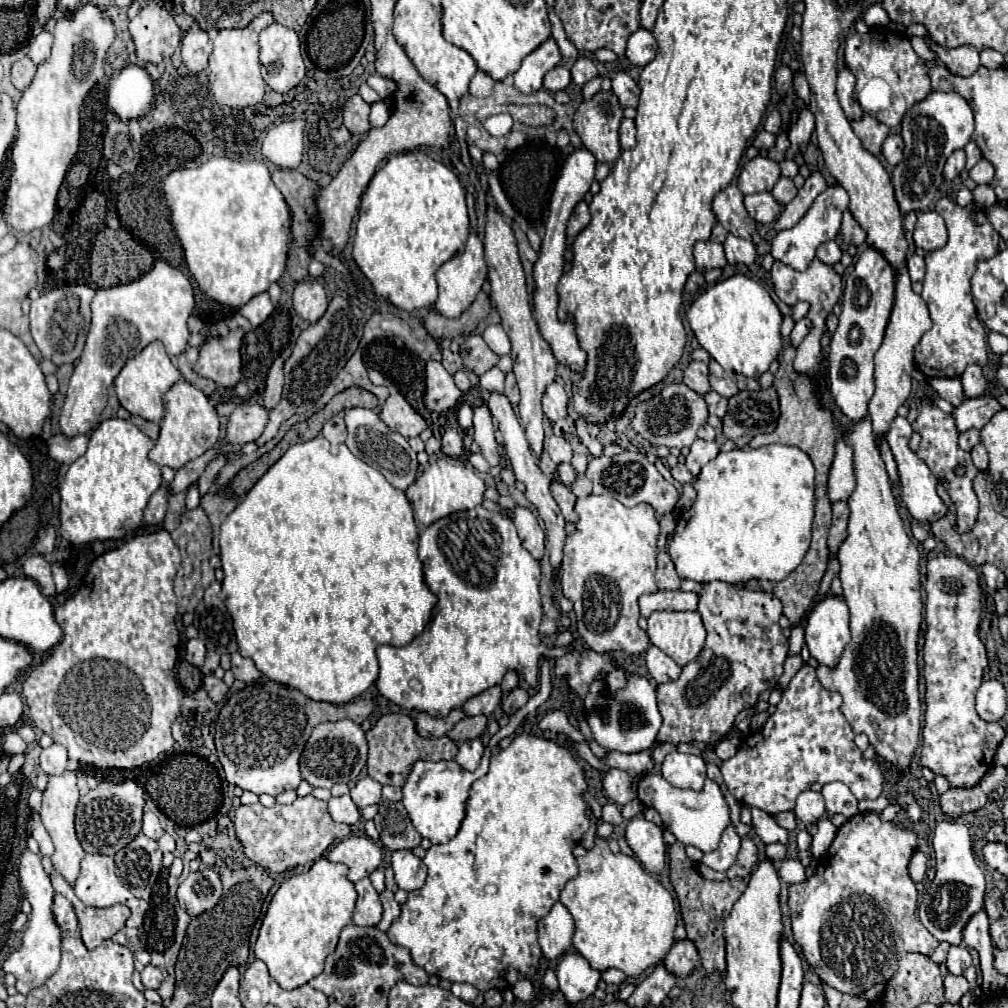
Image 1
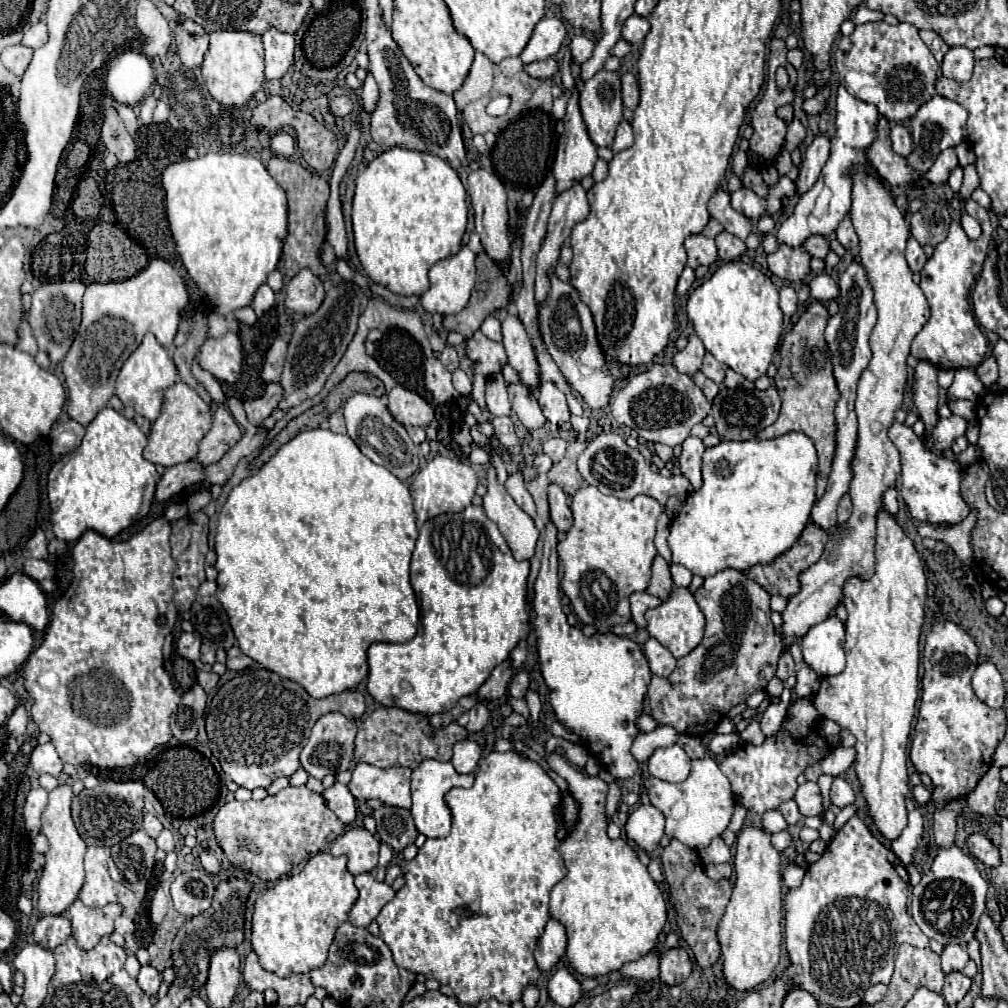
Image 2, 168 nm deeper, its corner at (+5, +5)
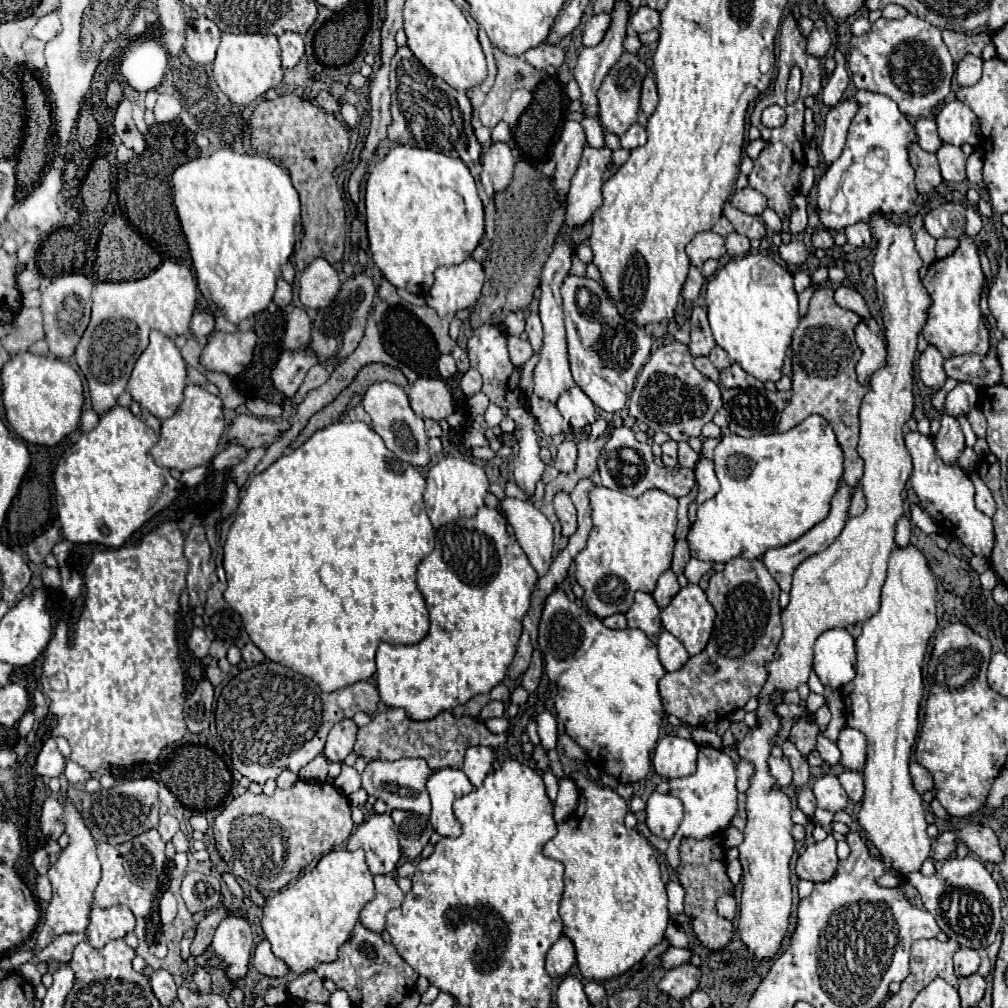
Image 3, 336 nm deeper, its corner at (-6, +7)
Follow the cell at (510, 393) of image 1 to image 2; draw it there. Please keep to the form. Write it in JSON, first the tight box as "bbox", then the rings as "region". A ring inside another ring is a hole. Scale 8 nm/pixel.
{"bbox":[507,382,545,428],"region":[[[513,382],[513,384],[507,384],[507,392],[509,392],[511,408],[525,428],[539,428],[545,424],[545,416],[541,414],[541,408],[535,396],[529,392],[529,388]]]}

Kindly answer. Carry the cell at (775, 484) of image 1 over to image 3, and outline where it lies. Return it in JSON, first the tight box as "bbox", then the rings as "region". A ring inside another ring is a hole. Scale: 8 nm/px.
{"bbox":[688,414,844,562],"region":[[[812,414],[788,432],[752,438],[736,434],[722,436],[714,450],[714,466],[720,480],[720,492],[712,500],[698,506],[698,520],[688,532],[690,554],[704,562],[728,562],[736,556],[754,560],[770,548],[786,546],[798,540],[828,516],[830,500],[842,482],[844,452],[836,440],[832,424],[828,424],[828,420],[820,414]]]}

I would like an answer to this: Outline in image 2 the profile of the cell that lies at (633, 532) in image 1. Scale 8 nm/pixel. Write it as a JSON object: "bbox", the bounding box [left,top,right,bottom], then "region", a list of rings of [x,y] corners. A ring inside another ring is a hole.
{"bbox":[557,486,663,634],"region":[[[595,486],[579,488],[573,494],[570,508],[573,514],[573,525],[567,532],[567,538],[559,542],[557,546],[561,574],[560,587],[569,596],[579,622],[587,626],[595,626],[597,634],[607,634],[615,626],[627,624],[631,620],[629,596],[649,586],[651,562],[657,554],[653,546],[655,524],[663,508],[649,496],[635,496],[633,500],[619,500],[615,496],[601,494]]]}

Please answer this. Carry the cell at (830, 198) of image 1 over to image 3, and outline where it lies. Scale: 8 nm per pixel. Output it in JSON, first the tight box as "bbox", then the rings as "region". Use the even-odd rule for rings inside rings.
{"bbox":[818,90,918,228],"region":[[[858,90],[854,96],[860,104],[850,130],[846,146],[838,160],[830,164],[818,182],[818,212],[824,228],[846,228],[856,222],[868,222],[874,214],[892,216],[908,214],[918,192],[914,186],[914,168],[908,160],[908,144],[916,142],[914,124],[898,110],[898,104],[884,96]],[[844,176],[844,212],[832,210],[832,200],[838,196]]]}

